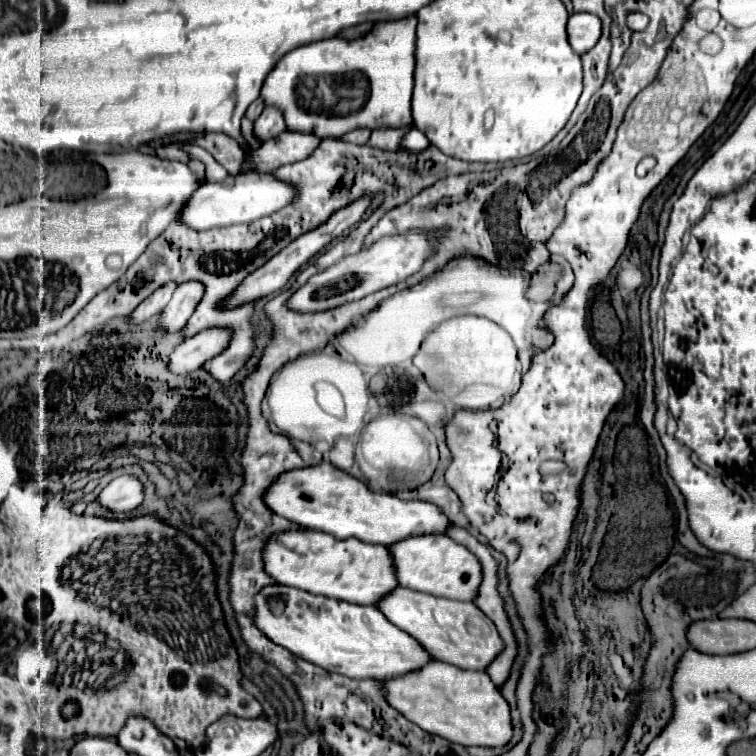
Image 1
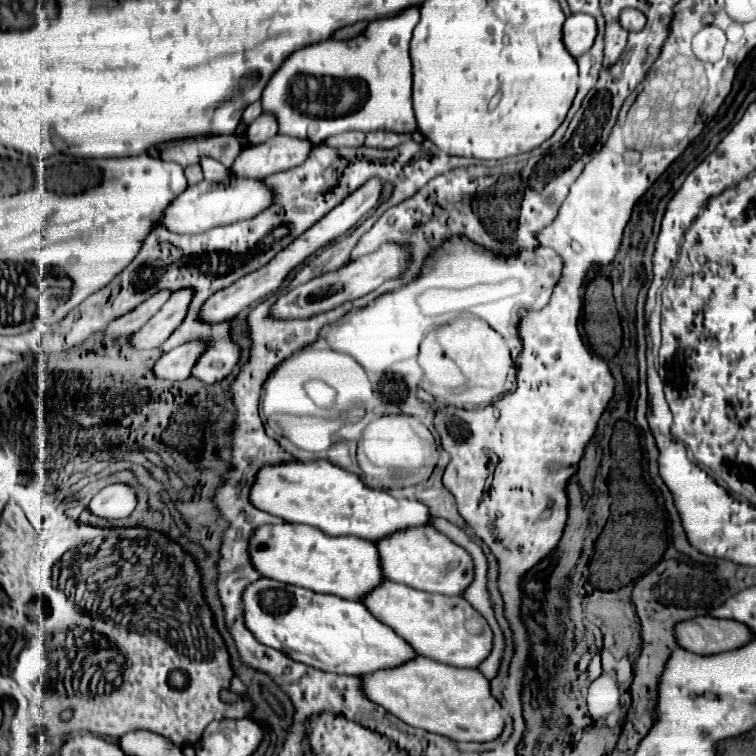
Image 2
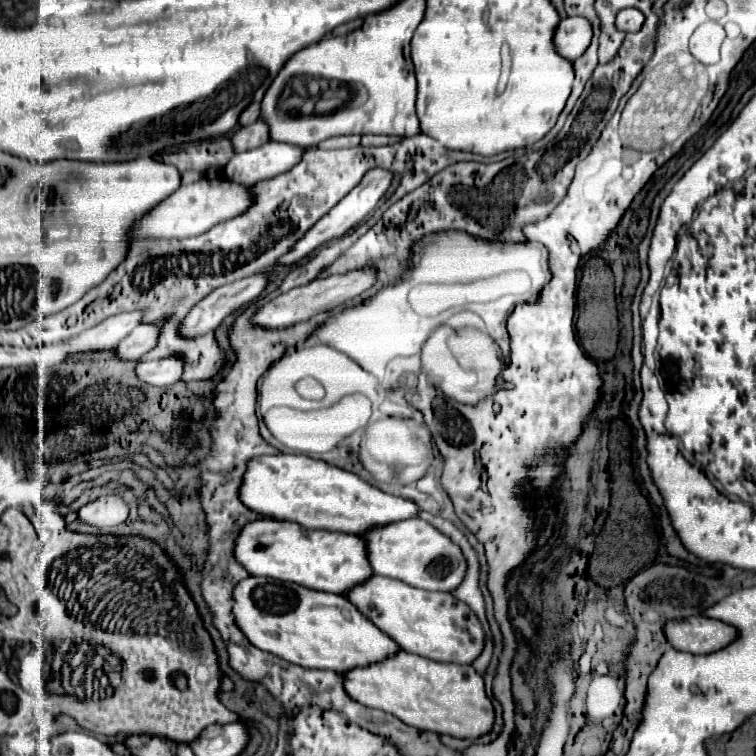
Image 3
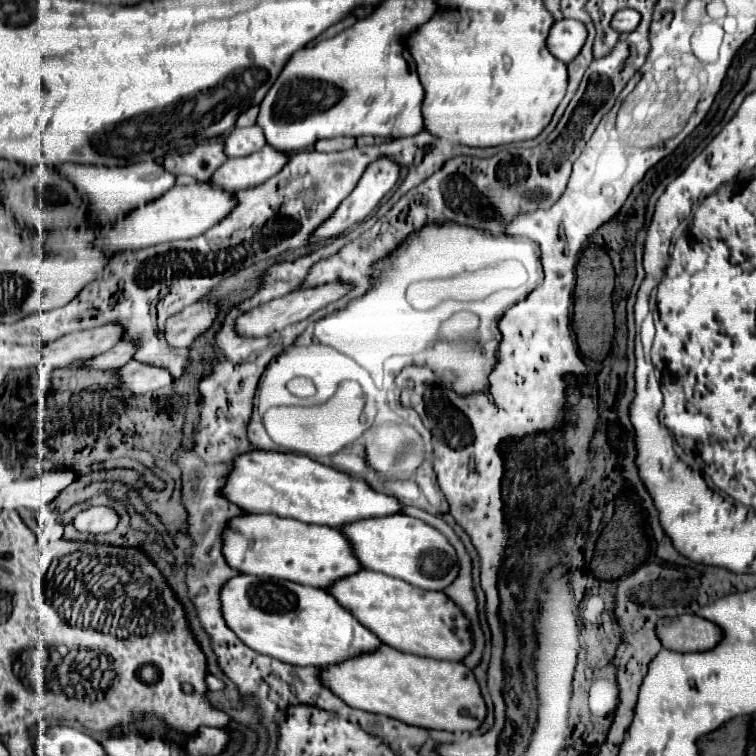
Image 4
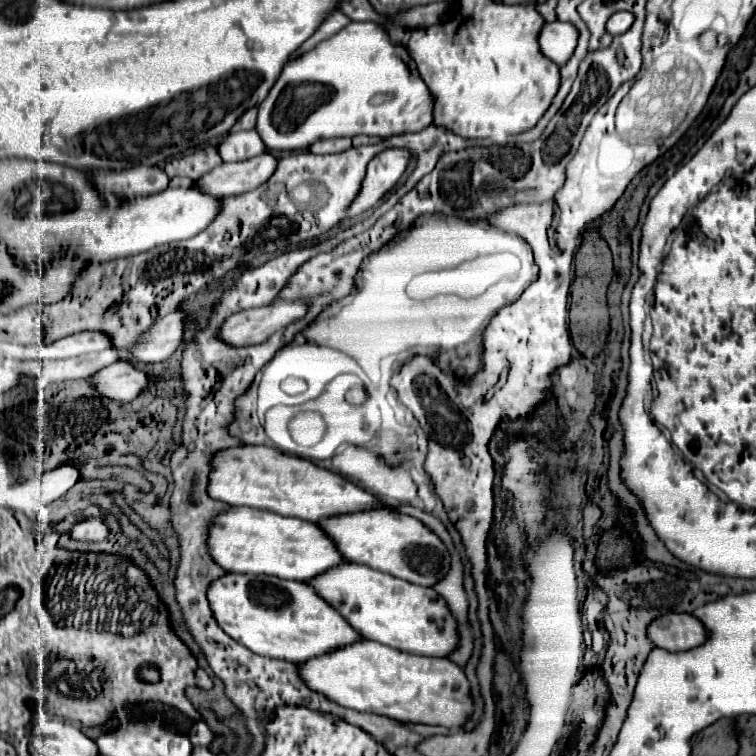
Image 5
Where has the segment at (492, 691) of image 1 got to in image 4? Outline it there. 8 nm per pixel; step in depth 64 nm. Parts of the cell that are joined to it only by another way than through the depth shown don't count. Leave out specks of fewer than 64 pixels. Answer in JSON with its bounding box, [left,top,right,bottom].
[322,646,488,732]

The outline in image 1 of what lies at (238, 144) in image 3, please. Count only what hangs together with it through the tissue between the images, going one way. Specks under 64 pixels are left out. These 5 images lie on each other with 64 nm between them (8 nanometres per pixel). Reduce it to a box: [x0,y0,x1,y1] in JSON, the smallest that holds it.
[254,106,286,142]

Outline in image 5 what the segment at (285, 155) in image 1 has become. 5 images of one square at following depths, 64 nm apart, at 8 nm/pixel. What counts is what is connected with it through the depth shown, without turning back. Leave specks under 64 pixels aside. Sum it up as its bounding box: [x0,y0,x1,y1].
[196,152,278,198]

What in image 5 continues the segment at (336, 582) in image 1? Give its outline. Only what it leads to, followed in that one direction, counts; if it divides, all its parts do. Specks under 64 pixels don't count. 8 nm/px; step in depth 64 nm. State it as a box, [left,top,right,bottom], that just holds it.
[208,508,348,582]

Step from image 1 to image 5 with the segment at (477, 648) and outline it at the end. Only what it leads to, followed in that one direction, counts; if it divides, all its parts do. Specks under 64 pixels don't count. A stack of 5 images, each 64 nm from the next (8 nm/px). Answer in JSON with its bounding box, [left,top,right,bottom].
[310,562,460,658]

